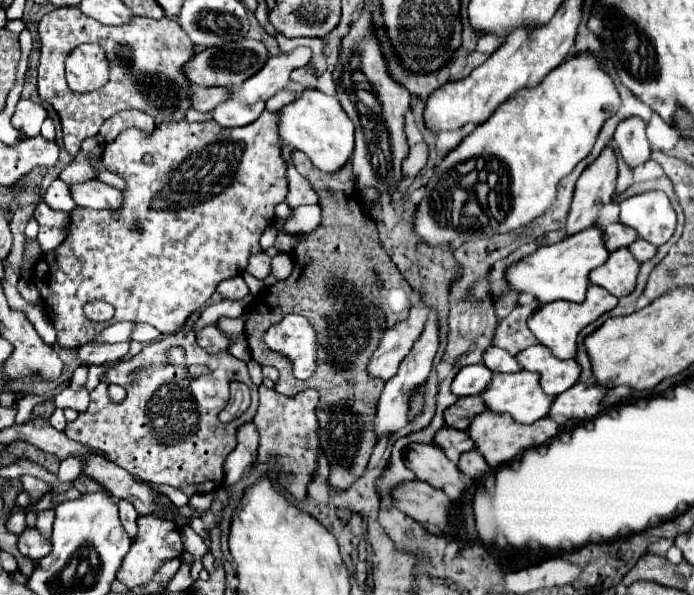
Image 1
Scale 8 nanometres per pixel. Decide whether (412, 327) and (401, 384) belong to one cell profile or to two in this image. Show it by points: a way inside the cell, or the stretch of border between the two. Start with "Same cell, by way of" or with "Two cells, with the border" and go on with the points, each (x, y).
Two cells, with the border (385, 382), (392, 380), (392, 377), (399, 373), (403, 360), (411, 353), (412, 347), (420, 338), (420, 335), (422, 335), (431, 310)

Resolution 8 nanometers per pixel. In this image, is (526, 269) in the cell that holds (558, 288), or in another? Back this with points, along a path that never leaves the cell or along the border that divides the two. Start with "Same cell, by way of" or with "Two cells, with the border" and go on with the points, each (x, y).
Same cell, by way of (550, 288)

